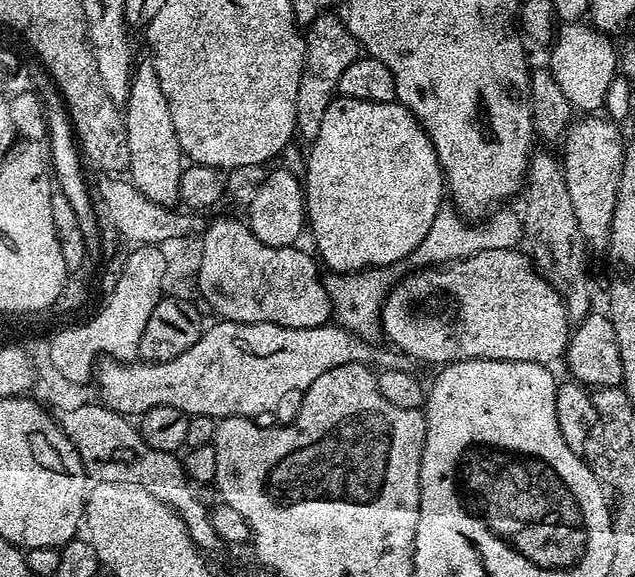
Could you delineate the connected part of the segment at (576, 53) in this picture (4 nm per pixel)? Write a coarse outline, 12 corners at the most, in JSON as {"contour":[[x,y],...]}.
{"contour":[[565,22],[547,67],[574,109],[593,114],[619,56],[606,33]]}

